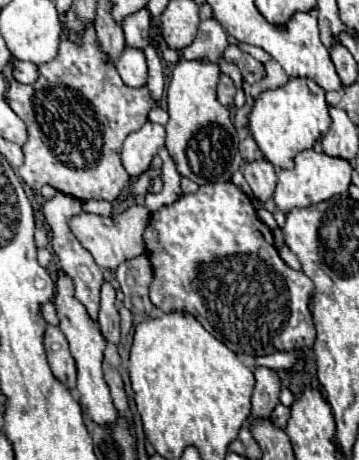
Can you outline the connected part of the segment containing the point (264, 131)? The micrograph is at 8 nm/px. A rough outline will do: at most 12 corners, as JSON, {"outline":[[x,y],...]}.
{"outline":[[291,79],[255,99],[249,131],[291,169],[331,127],[325,91]]}

